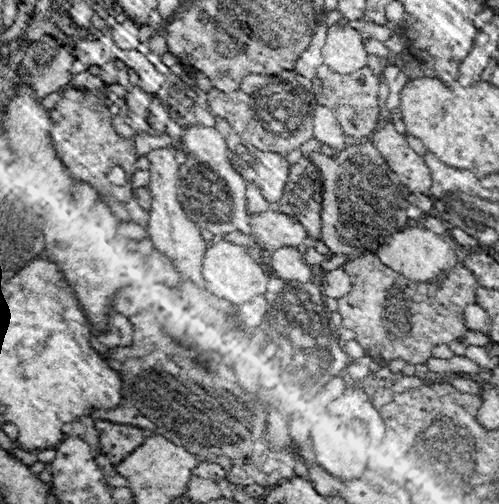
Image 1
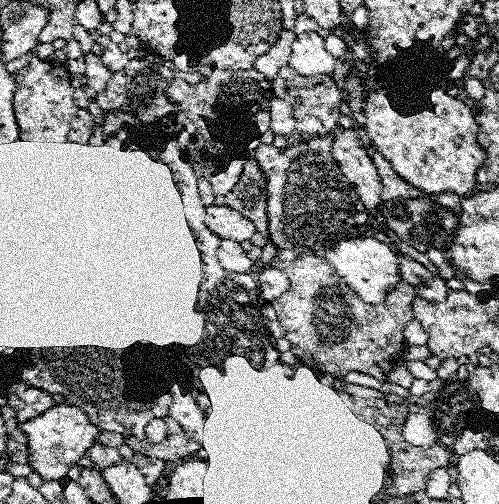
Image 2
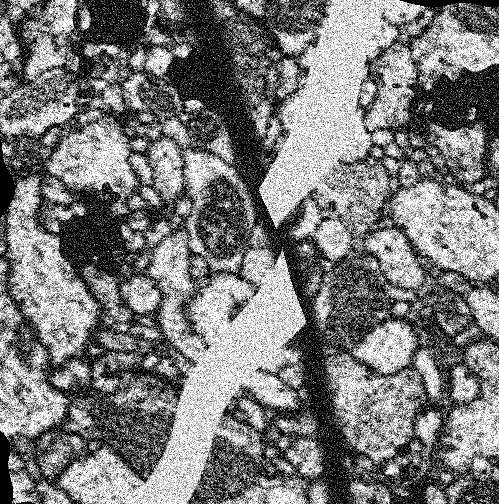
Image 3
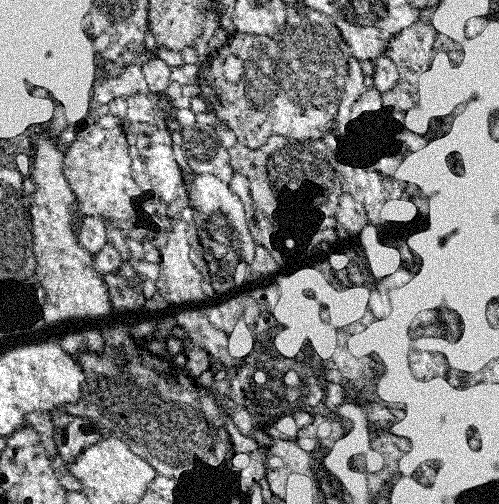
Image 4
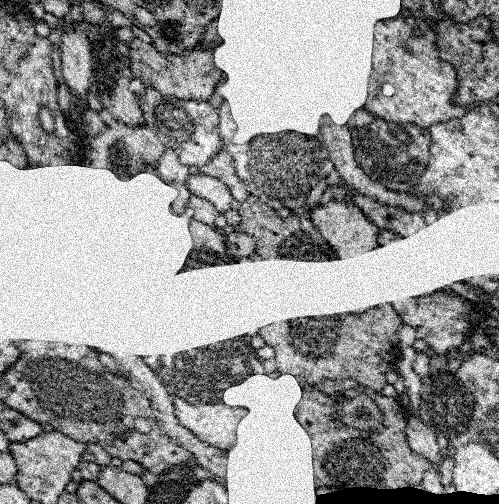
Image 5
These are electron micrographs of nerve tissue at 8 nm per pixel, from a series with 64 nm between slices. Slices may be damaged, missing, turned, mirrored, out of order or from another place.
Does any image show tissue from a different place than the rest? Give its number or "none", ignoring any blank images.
none

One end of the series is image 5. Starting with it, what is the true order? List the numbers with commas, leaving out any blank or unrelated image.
5, 2, 1, 4, 3

